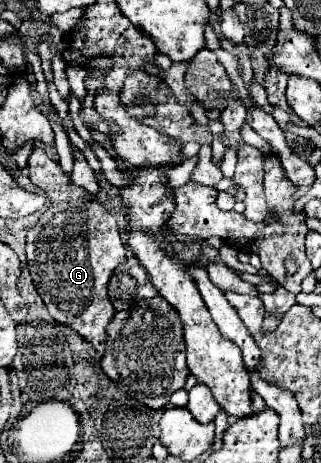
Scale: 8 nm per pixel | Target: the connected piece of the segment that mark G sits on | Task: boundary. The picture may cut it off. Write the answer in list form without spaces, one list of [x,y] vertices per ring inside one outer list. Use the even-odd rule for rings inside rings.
[[[44,148],[32,150],[28,172],[32,184],[42,188],[50,202],[38,224],[28,230],[26,236],[28,270],[34,286],[54,320],[74,328],[80,336],[92,342],[100,354],[104,354],[106,326],[116,312],[106,286],[114,268],[122,264],[128,254],[116,218],[104,208],[98,196],[74,186],[70,176],[46,154]]]

